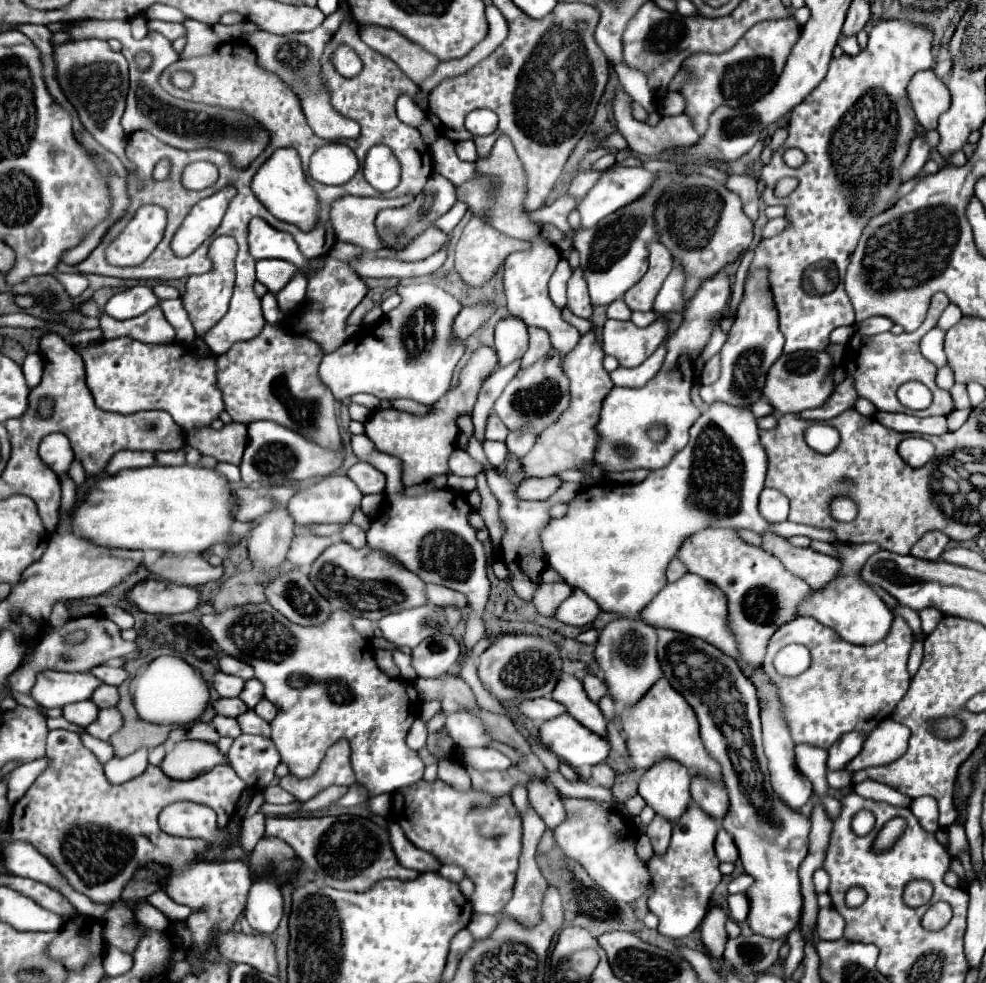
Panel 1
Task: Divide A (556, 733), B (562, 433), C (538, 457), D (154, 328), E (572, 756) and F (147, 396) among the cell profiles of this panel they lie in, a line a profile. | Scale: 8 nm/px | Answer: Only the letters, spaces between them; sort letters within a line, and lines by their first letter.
A E
B C
D
F

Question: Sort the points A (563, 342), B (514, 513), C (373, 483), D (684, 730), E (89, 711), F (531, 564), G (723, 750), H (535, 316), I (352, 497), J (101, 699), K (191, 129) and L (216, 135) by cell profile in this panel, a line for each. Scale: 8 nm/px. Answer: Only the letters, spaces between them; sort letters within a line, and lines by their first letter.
A H
B F
C
D
E
G
I
J
K L

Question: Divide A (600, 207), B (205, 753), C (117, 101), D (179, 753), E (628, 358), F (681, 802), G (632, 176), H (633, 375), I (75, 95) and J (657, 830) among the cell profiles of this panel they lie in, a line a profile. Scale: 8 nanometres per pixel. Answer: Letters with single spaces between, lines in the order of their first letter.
A G
B D
C I
E
F
H
J

